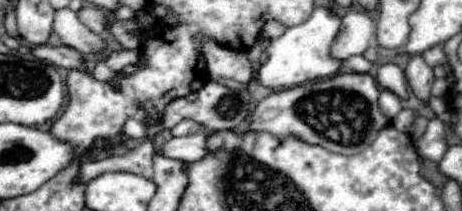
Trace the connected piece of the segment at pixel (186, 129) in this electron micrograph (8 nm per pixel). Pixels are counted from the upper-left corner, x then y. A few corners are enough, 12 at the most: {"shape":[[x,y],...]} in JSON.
{"shape":[[182,120],[172,136],[190,136],[202,128],[194,120]]}

